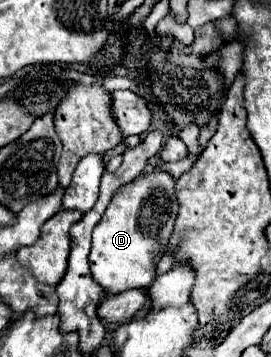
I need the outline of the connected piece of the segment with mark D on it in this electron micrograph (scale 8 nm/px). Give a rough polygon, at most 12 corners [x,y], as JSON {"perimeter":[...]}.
{"perimeter":[[154,168],[118,188],[92,234],[108,292],[148,288],[178,216]]}

